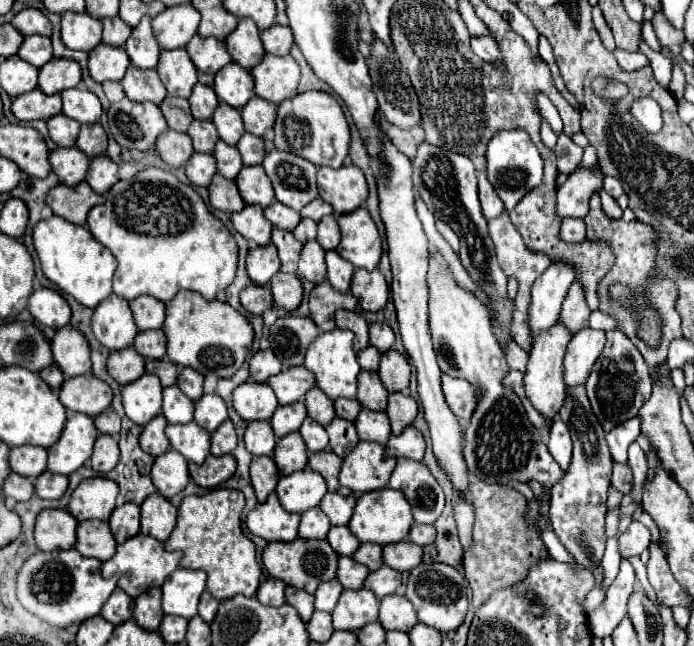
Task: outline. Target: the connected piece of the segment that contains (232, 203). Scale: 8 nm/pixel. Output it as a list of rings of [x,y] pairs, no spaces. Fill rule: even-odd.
[[[216,175],[212,179],[208,191],[210,191],[210,205],[214,209],[226,211],[226,213],[234,213],[234,211],[244,209],[244,201],[242,201],[234,181],[228,181],[222,175]]]

